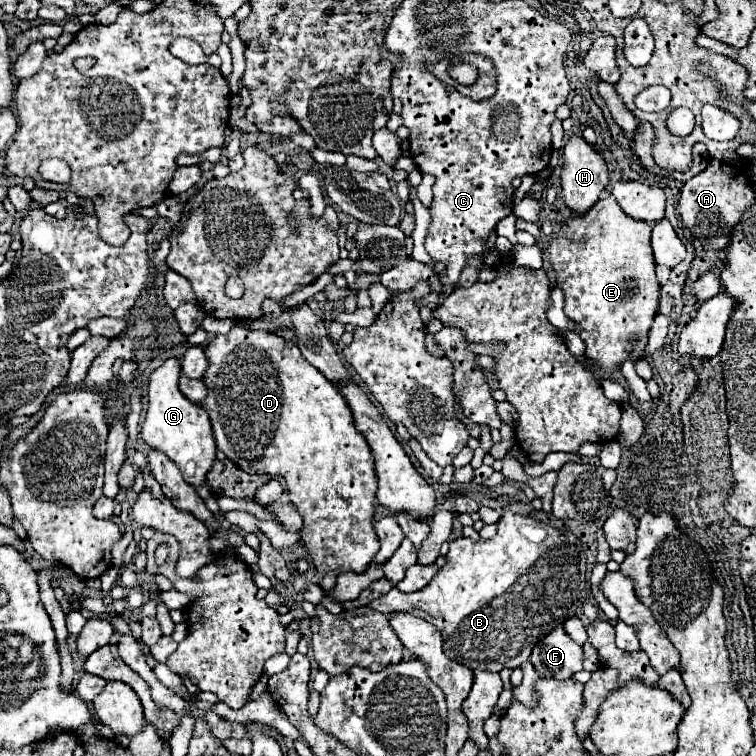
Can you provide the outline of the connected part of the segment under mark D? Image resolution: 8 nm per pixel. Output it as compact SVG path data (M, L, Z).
M239 324L227 335L213 337L205 347L205 357L209 367L203 383L207 383L209 391L199 405L211 417L217 449L245 473L279 475L287 481L289 503L303 517L301 545L319 573L365 573L379 551L379 539L373 529L377 481L367 441L355 429L351 409L339 389L307 363L293 341L267 331L247 331Z

